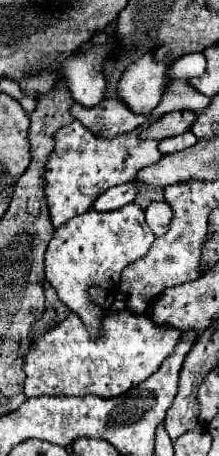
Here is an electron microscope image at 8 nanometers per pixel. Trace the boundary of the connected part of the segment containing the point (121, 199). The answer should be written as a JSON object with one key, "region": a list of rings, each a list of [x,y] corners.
{"region":[[[132,181],[132,183],[126,183],[126,185],[118,185],[118,187],[112,187],[108,189],[106,193],[102,193],[98,197],[98,201],[94,203],[94,209],[96,211],[112,211],[112,209],[120,209],[128,203],[132,203],[138,195],[138,183]]]}

